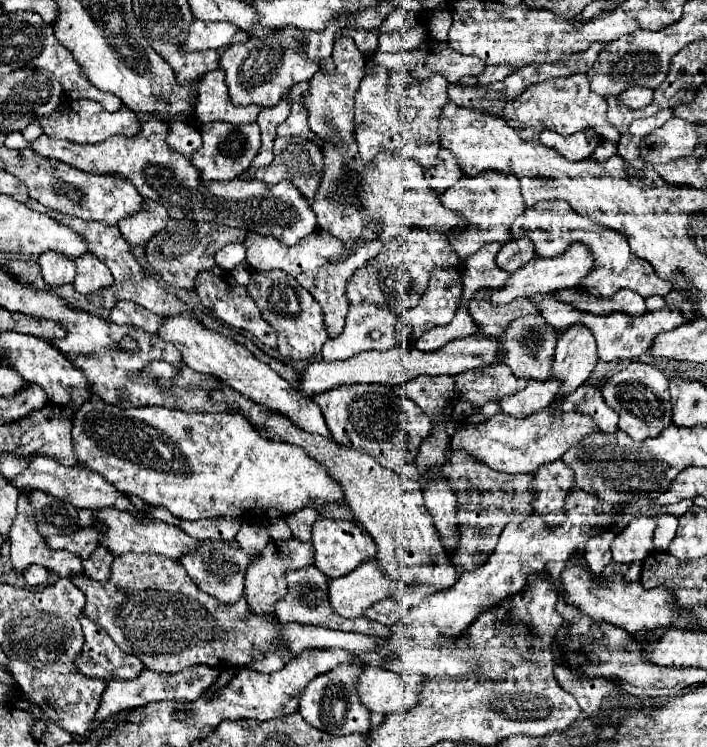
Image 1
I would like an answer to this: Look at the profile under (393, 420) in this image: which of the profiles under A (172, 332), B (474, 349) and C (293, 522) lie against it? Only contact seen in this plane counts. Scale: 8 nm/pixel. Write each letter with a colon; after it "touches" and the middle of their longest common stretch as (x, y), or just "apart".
A: touches (323, 417)
B: touches (354, 383)
C: apart

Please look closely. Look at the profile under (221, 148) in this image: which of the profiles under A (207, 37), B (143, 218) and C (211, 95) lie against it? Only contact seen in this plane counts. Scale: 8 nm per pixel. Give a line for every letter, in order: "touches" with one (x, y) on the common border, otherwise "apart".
A: apart
B: apart
C: touches (228, 122)

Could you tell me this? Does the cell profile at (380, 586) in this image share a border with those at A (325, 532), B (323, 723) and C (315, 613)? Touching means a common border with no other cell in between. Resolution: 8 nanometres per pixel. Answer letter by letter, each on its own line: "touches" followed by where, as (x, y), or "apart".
A: touches (353, 570)
B: apart
C: touches (333, 611)

